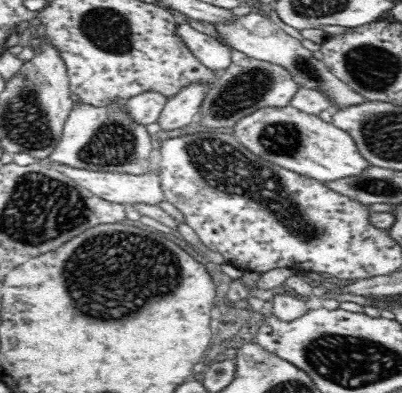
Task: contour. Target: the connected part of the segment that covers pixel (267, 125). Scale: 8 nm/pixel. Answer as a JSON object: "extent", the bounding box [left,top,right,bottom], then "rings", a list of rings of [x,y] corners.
{"extent":[228,104,370,182],"rings":[[[290,104],[261,107],[247,117],[241,117],[228,132],[255,155],[320,182],[357,175],[370,165],[357,150],[351,134]]]}

